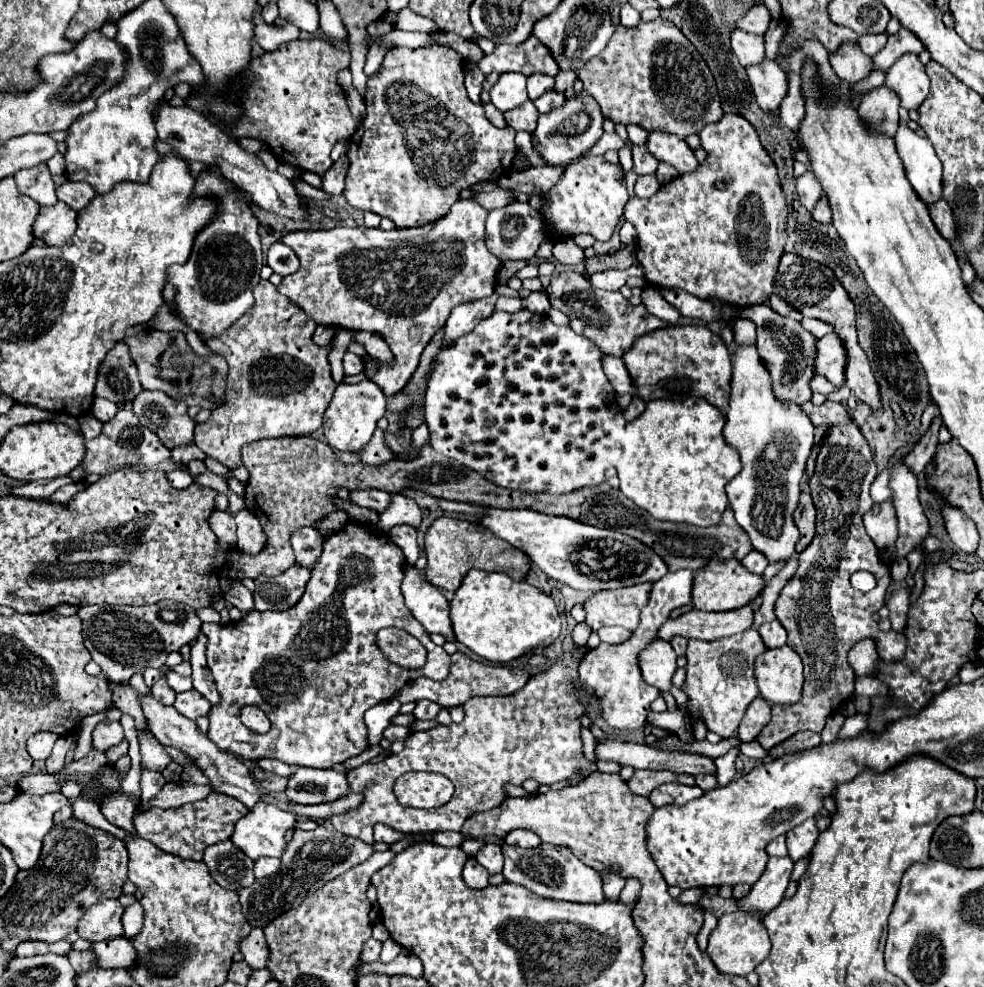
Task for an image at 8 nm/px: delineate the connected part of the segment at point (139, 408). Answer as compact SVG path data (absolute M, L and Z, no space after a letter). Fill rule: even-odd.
M143 390L133 402L133 412L145 428L161 436L167 448L193 444L195 422L187 416L187 404L171 400L163 392Z

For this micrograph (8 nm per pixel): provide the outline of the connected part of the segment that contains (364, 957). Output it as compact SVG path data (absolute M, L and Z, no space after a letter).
M369 938L361 950L361 962L379 962L379 954L381 954L381 942Z

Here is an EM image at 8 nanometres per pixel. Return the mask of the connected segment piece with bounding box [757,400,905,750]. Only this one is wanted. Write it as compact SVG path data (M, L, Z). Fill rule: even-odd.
M825 400L821 406L805 402L801 408L817 428L825 428L815 460L815 472L809 480L811 496L817 508L817 534L799 554L799 570L781 590L775 602L775 614L789 634L787 646L799 652L805 664L805 684L797 704L773 706L771 722L757 736L765 750L771 750L803 730L821 734L827 718L853 696L855 674L847 662L847 652L855 642L873 638L877 642L877 652L885 662L901 660L905 652L905 636L897 632L881 632L873 620L873 612L885 606L885 590L891 582L891 574L861 524L861 516L873 508L869 486L877 476L869 442L853 424L843 404ZM857 570L875 574L877 588L867 594L855 590L849 584L849 578Z

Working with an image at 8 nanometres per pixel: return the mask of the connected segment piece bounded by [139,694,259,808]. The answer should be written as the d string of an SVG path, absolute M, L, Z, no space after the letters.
M139 694L139 704L145 712L145 718L149 722L149 730L153 732L153 736L165 744L165 746L175 746L179 748L181 752L185 752L187 756L195 758L197 766L203 770L203 774L211 780L211 786L217 790L217 792L225 792L233 798L237 798L239 802L243 802L247 808L253 808L255 802L259 800L259 790L257 790L257 784L251 776L251 772L247 770L247 766L237 760L235 756L227 754L227 752L221 752L209 738L207 734L201 734L197 730L197 722L195 720L189 720L185 716L181 716L173 706L165 706L161 704L159 700L153 698L153 694Z

